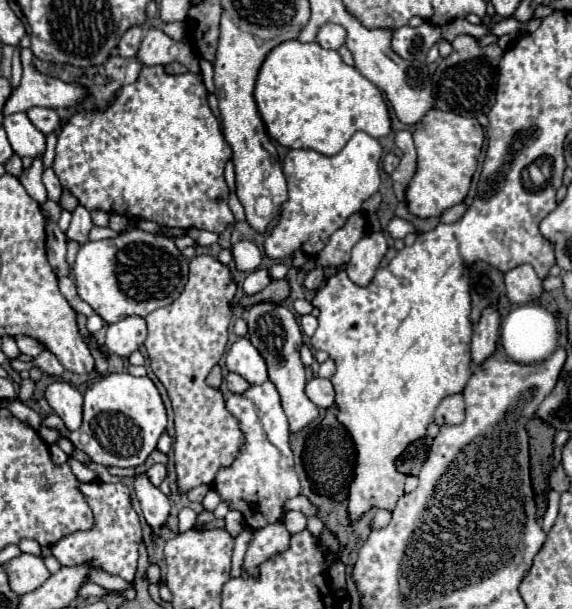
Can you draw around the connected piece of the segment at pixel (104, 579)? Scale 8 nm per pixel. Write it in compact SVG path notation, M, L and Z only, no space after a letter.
M91 569L89 579L91 579L91 581L95 581L97 585L101 585L101 587L109 589L109 591L123 591L125 587L131 587L131 583L129 583L129 581L125 581L125 579L117 577L117 575L109 575L109 573L101 571L101 569L99 569L99 571L93 571L93 569Z

